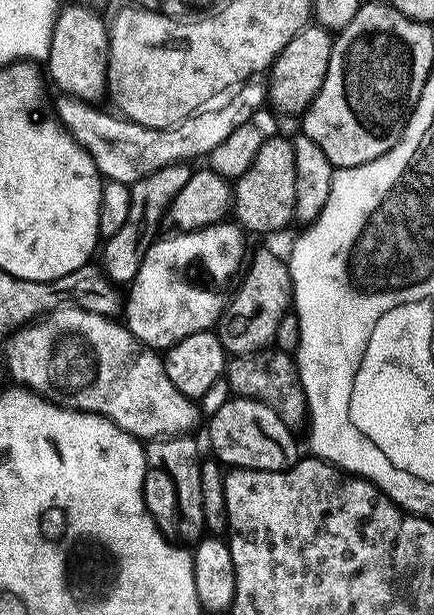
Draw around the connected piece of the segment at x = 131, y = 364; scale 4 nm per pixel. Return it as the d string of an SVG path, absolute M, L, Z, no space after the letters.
M81 310L78 318L70 318L77 332L90 334L94 338L94 346L98 346L98 354L102 358L74 358L74 362L66 362L66 378L62 378L62 386L74 386L74 390L86 390L86 394L74 394L78 402L70 409L82 410L86 413L99 414L117 424L127 434L139 440L157 440L162 437L181 437L191 433L202 420L199 405L191 398L184 396L168 379L165 361L155 351L145 347L125 325L104 318L100 314L89 314Z

